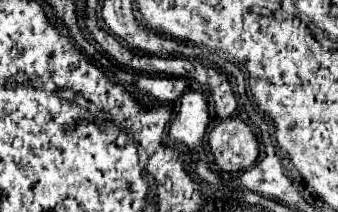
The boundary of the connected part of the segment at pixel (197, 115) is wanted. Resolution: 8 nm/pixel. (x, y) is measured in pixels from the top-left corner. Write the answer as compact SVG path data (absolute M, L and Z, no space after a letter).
M185 91L181 95L179 111L175 113L175 119L169 129L169 137L179 139L187 147L195 147L199 141L203 141L205 129L211 121L209 115L209 103L203 91Z

